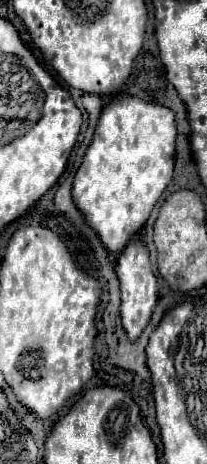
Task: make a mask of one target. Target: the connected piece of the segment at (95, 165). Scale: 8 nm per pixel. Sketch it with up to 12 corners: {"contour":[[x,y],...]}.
{"contour":[[103,108],[73,200],[119,254],[173,178],[175,112]]}

